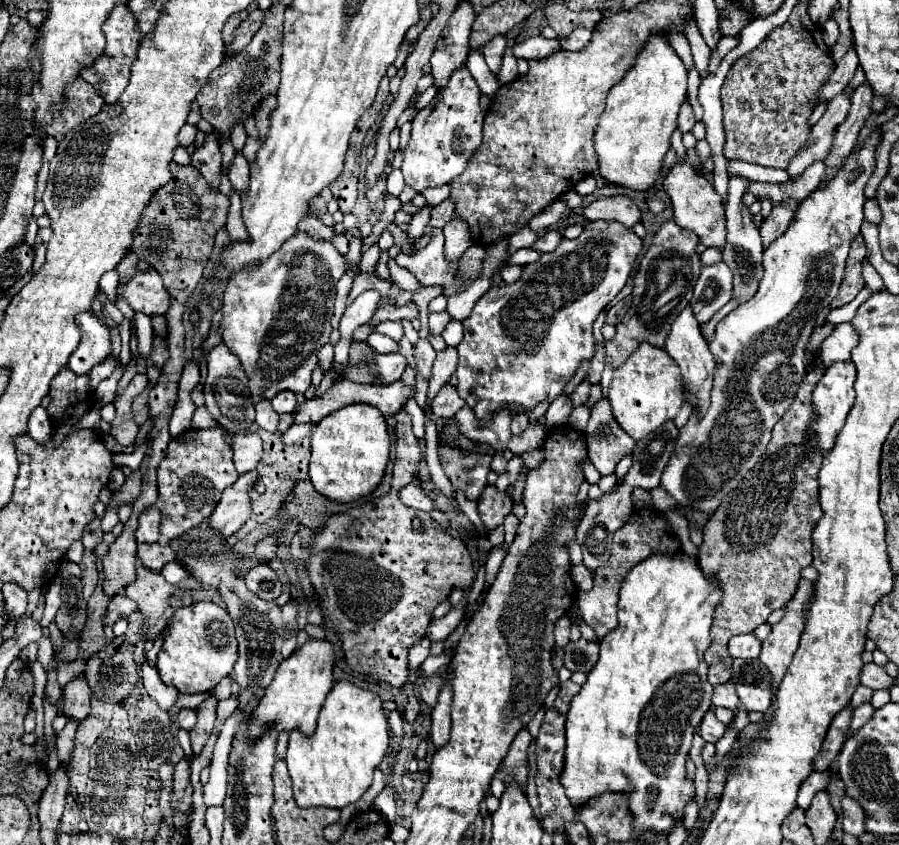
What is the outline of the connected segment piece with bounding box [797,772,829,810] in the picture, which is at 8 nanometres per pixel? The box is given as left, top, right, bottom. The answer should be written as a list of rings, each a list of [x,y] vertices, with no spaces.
[[[813,772],[813,774],[803,782],[803,786],[801,786],[801,790],[799,790],[797,806],[803,808],[803,810],[807,810],[807,806],[809,806],[811,800],[815,798],[815,794],[821,792],[821,790],[825,790],[827,782],[829,782],[829,778],[827,778],[825,772]]]

